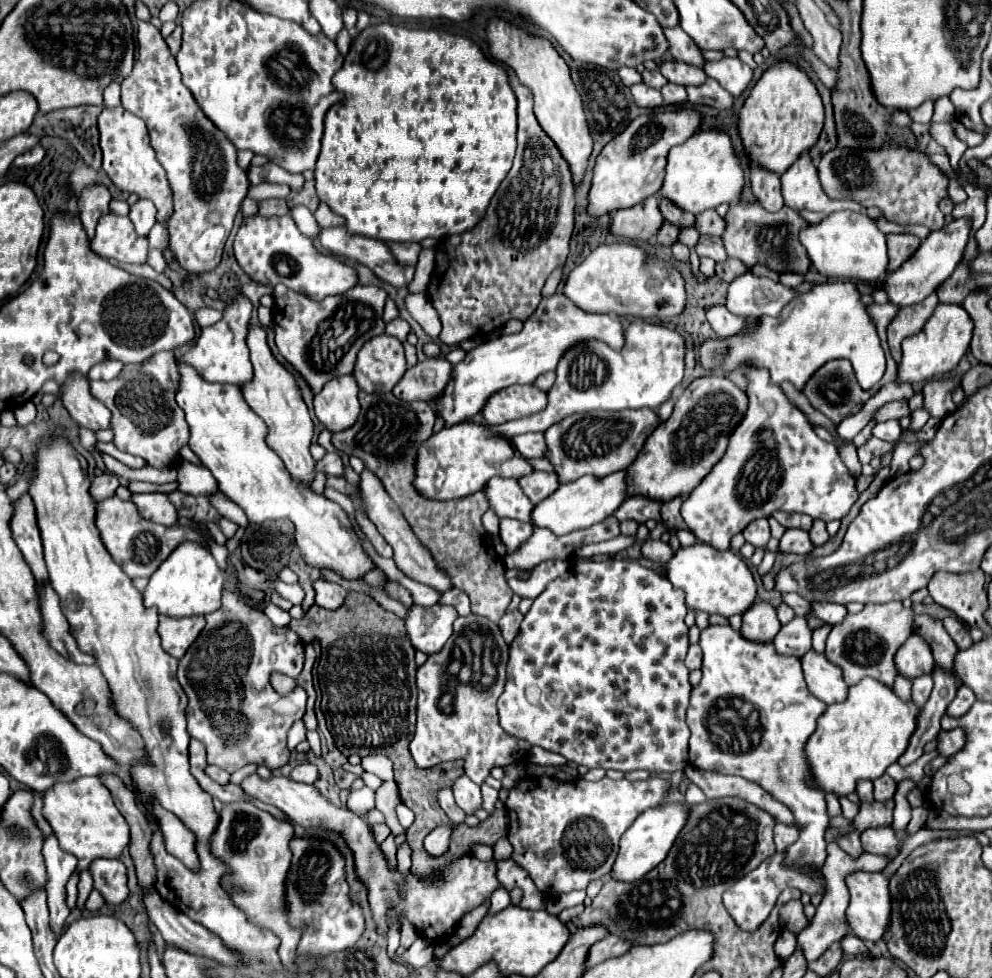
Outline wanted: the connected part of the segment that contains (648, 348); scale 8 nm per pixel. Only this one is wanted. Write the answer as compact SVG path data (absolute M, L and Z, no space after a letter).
M641 319L631 321L625 329L625 347L617 353L601 341L583 341L581 345L571 347L557 365L557 381L547 393L547 407L523 419L507 421L501 425L485 425L487 431L501 437L515 437L527 431L545 431L553 423L559 423L563 417L583 411L623 411L623 409L657 409L665 403L673 389L683 379L683 355L685 341L677 331L671 331L663 325L651 325Z

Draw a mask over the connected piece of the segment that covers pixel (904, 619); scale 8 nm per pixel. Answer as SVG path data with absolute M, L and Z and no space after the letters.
M891 601L885 605L869 603L865 605L863 611L855 615L847 615L845 621L841 621L839 625L833 625L827 639L825 657L833 665L839 665L843 669L843 679L847 681L847 685L855 685L865 677L873 677L875 681L881 681L883 685L893 687L893 681L895 681L893 657L897 649L913 633L911 623L913 623L913 611L905 609L901 601Z

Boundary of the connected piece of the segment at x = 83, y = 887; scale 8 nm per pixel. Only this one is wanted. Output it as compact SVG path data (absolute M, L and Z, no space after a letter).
M81 871L81 879L79 879L79 899L77 899L77 907L79 909L85 909L85 901L89 897L91 889L93 889L93 881L91 881L89 871Z

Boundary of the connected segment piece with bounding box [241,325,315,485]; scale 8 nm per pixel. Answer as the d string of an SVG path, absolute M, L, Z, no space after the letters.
M249 325L249 353L253 363L253 381L241 387L245 403L257 413L267 425L267 445L283 459L287 471L301 479L303 485L311 485L313 481L313 457L309 455L309 445L313 441L315 429L309 417L309 409L301 397L301 387L295 381L295 375L289 373L271 353L267 345L267 333L261 325Z

